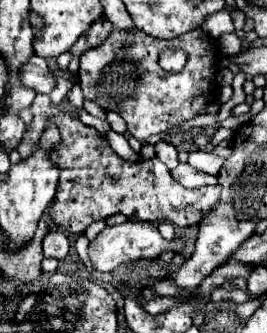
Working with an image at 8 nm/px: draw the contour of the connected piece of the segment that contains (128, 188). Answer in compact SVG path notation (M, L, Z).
M36 95L30 105L34 113L32 125L26 129L18 145L20 157L32 155L36 151L36 143L40 133L44 131L50 117L56 119L60 127L62 143L52 151L52 161L60 165L60 181L56 191L56 203L50 207L50 217L56 225L64 227L68 233L84 233L84 229L98 219L106 219L114 213L124 213L130 221L170 221L178 229L198 227L202 219L212 211L216 199L220 197L220 185L204 185L198 189L186 189L170 177L168 167L152 157L148 161L124 161L120 159L112 147L100 139L94 127L84 125L80 119L62 111L60 107L52 107L48 95Z

